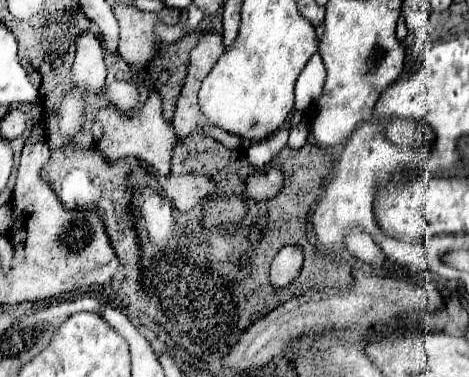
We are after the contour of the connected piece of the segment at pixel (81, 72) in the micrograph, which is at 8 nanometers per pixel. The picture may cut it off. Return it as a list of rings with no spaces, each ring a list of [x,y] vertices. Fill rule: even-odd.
[[[84,32],[80,36],[80,56],[76,60],[76,66],[70,72],[72,84],[80,86],[80,80],[88,80],[88,86],[84,90],[95,92],[104,88],[104,78],[106,78],[106,66],[104,66],[104,48],[98,36]],[[80,62],[80,68],[78,68]],[[88,76],[88,78],[82,78]]]

